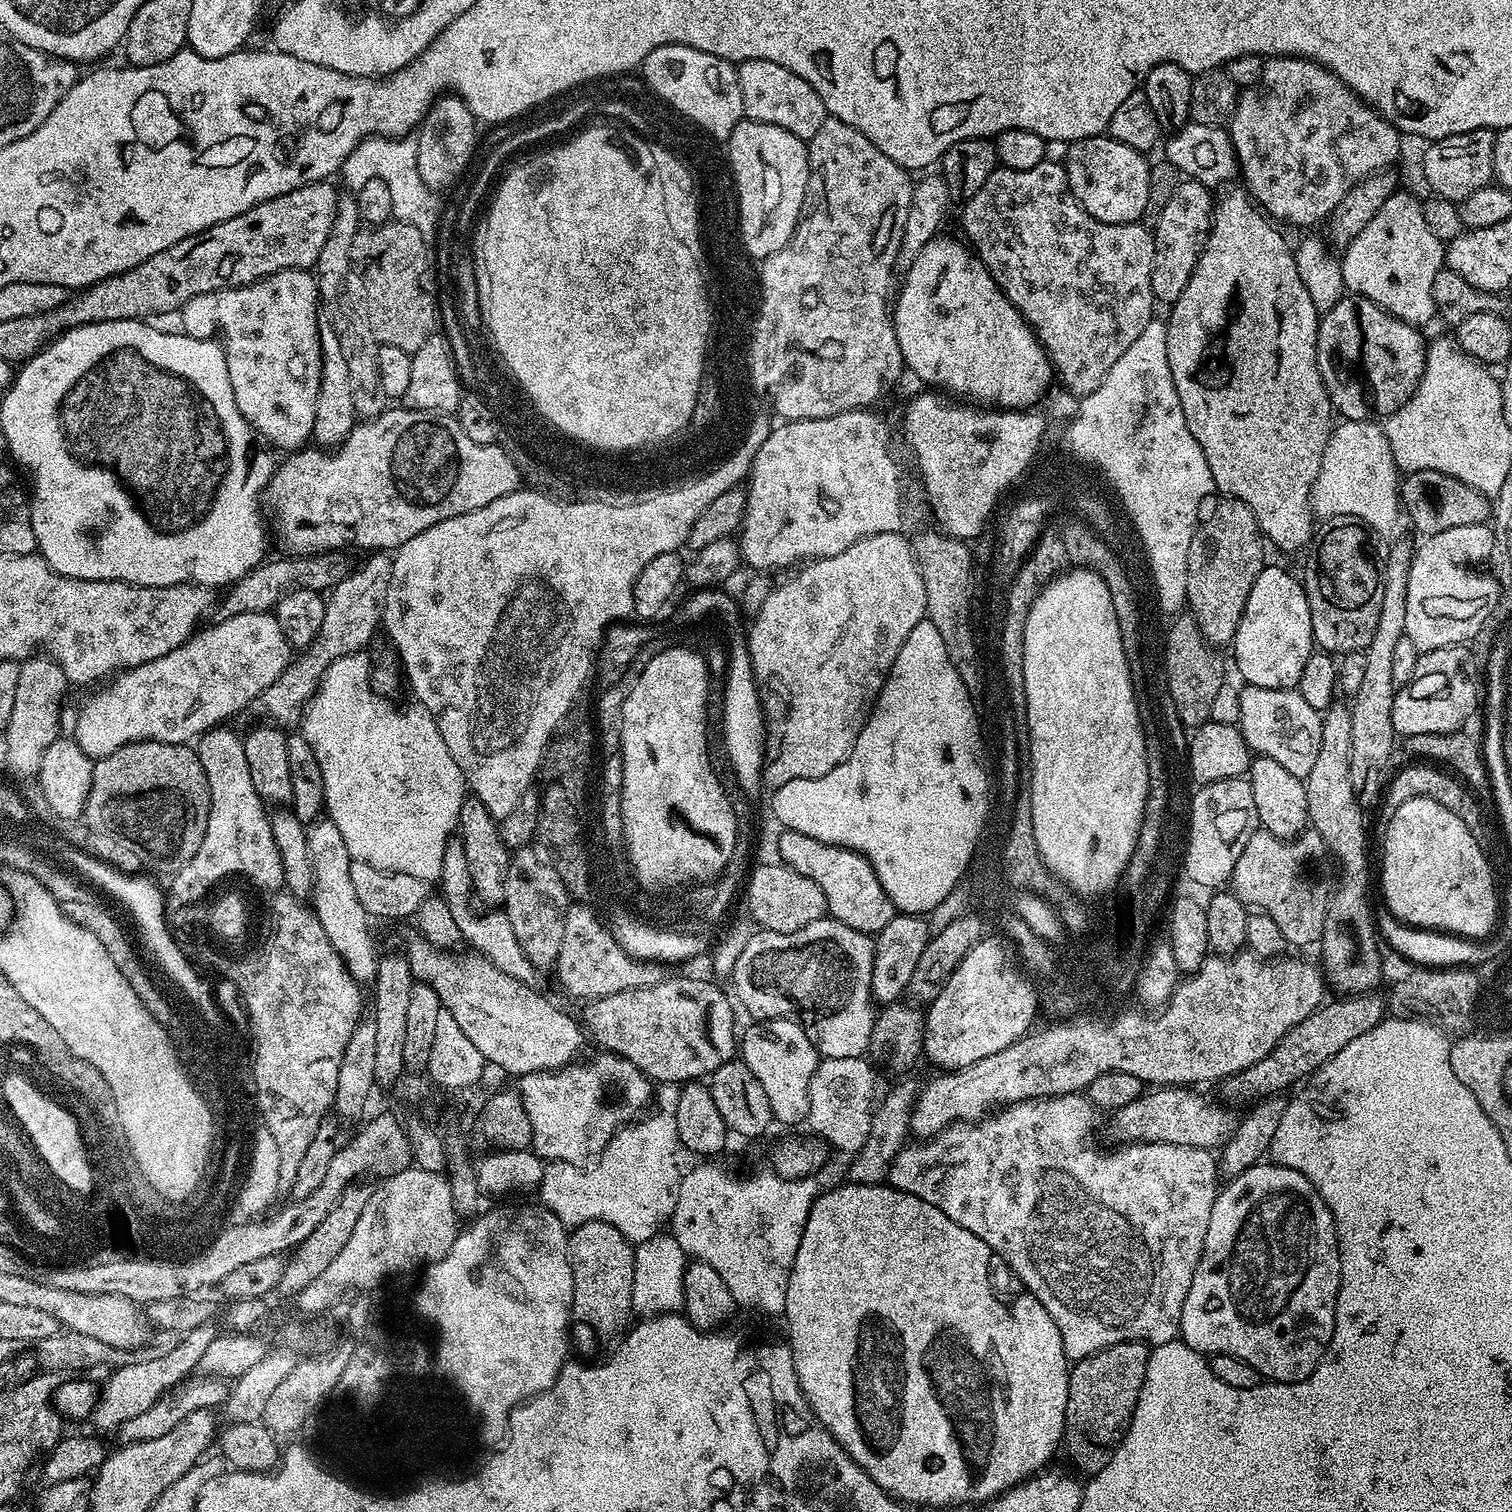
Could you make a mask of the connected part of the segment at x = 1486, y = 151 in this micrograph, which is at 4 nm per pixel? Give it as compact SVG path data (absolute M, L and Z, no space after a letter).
M1490 128L1431 141L1424 152L1424 176L1433 188L1431 191L1442 199L1459 202L1470 198L1474 190L1482 190L1482 186L1493 183L1495 141L1493 129Z

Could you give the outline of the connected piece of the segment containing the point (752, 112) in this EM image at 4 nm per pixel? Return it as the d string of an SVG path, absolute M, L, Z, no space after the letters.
M765 60L739 61L736 73L738 86L742 86L742 106L747 119L782 126L782 130L790 130L790 134L805 142L818 134L826 115L824 103L814 94L814 86L810 86L806 78L798 78L798 74L786 70L786 66L778 62Z

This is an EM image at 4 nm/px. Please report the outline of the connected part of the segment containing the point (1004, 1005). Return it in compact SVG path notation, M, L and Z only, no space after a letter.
M981 938L969 950L966 958L962 958L954 974L950 974L942 994L938 994L936 1000L927 1005L923 1055L926 1058L928 1056L929 1062L937 1064L937 1069L940 1070L965 1068L970 1066L970 1062L978 1062L978 1058L986 1058L989 1054L998 1054L998 1050L1006 1050L1006 1046L1010 1046L1021 1036L1028 1035L1033 1027L1032 1019L1038 1015L1037 989L1033 981L1028 980L1020 977L1007 950L998 941Z

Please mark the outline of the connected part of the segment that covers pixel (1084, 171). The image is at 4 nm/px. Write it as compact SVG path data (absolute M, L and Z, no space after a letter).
M1101 134L1071 141L1063 165L1068 171L1070 191L1091 216L1107 224L1134 224L1144 215L1150 186L1150 164L1144 160L1145 153Z

